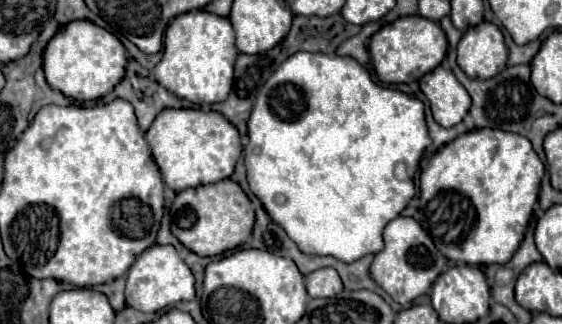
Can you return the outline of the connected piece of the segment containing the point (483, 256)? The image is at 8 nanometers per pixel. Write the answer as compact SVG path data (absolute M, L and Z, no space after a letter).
M477 129L465 133L441 147L421 173L421 225L435 241L435 247L451 261L467 265L505 265L525 237L543 175L545 167L527 137L501 129Z

